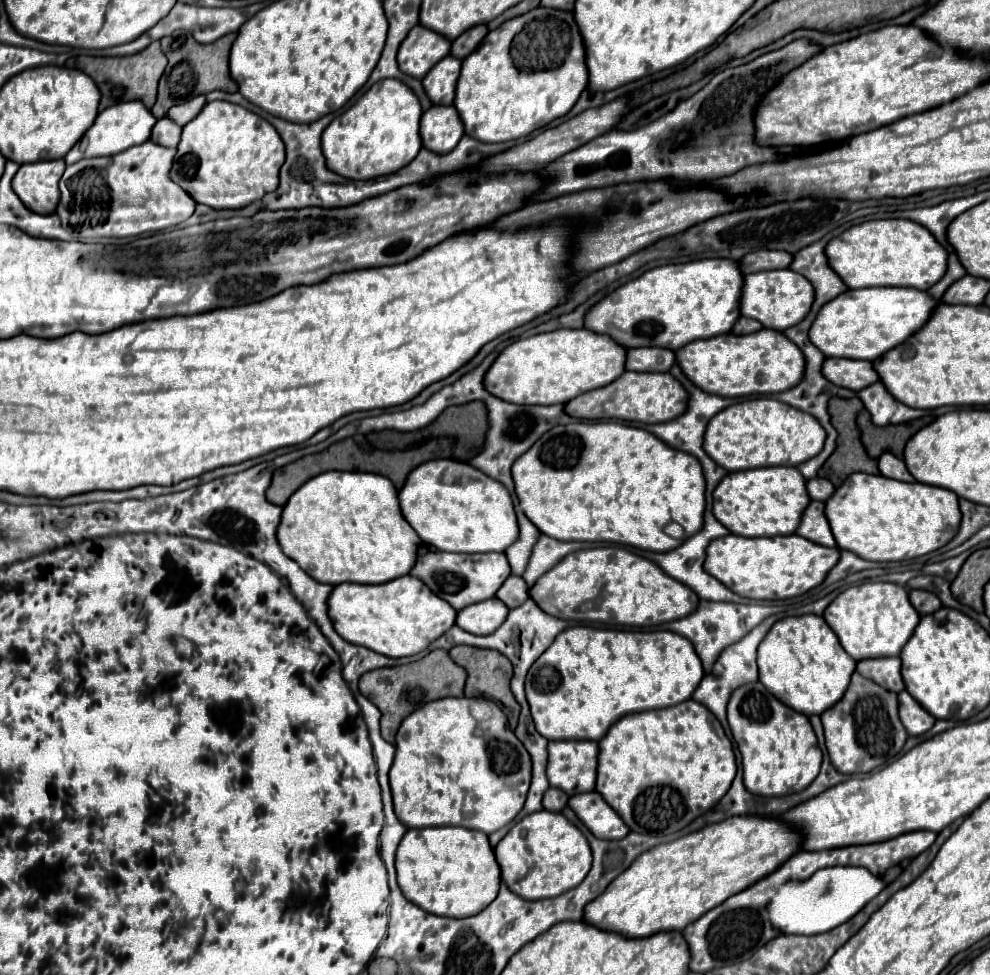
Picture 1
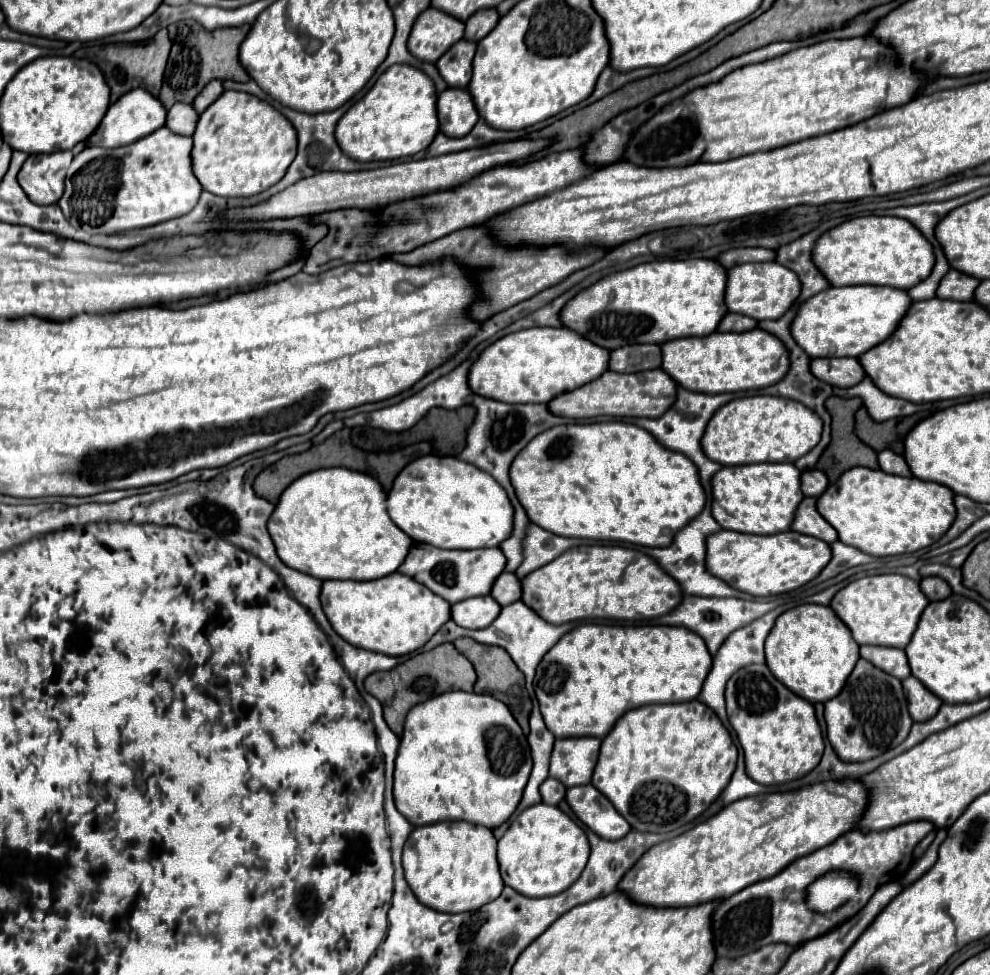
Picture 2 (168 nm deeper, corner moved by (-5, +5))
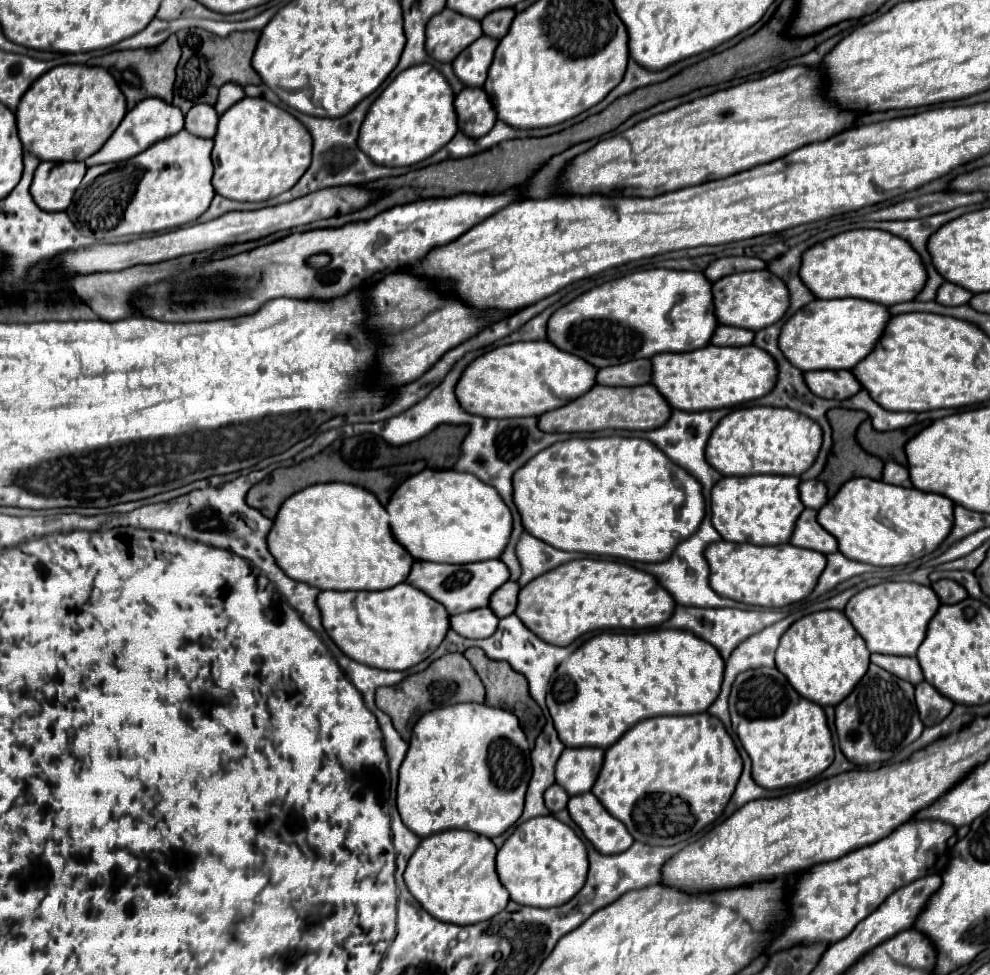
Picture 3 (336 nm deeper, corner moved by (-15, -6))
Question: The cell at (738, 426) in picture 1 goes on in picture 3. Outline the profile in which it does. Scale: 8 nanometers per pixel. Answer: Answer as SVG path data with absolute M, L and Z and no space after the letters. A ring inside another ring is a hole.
M737 408L729 412L711 432L705 446L707 462L723 476L785 474L801 476L815 462L823 434L819 424L789 408Z

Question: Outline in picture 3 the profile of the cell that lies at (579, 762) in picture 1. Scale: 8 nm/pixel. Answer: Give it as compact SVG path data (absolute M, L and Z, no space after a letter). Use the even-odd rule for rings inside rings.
M565 748L557 760L555 780L569 794L589 792L603 764L603 748Z

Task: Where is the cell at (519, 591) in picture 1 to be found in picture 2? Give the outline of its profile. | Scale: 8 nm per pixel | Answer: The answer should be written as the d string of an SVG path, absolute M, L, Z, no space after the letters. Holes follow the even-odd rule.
M501 573L501 575L497 577L493 589L491 589L493 599L495 599L501 607L505 607L505 605L521 599L521 593L523 593L523 589L521 589L521 579L519 579L515 573Z

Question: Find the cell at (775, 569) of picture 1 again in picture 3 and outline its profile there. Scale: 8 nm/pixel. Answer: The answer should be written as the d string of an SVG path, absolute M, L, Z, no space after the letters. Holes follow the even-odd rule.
M713 542L705 548L705 560L709 564L709 584L723 596L749 606L781 608L803 600L815 588L819 572L823 572L827 560L821 552L797 548L793 544L781 546L755 546L755 544L731 544Z

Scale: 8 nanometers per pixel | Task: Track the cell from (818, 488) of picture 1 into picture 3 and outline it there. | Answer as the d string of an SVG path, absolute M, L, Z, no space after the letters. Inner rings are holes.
M801 480L799 498L805 504L805 508L819 510L827 502L827 488L821 480Z

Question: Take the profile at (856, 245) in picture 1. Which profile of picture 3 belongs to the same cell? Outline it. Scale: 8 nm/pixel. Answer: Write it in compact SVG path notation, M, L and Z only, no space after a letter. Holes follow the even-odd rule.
M849 230L827 238L801 256L799 278L815 298L863 298L883 306L913 300L925 280L925 268L919 254L901 240L883 230Z

